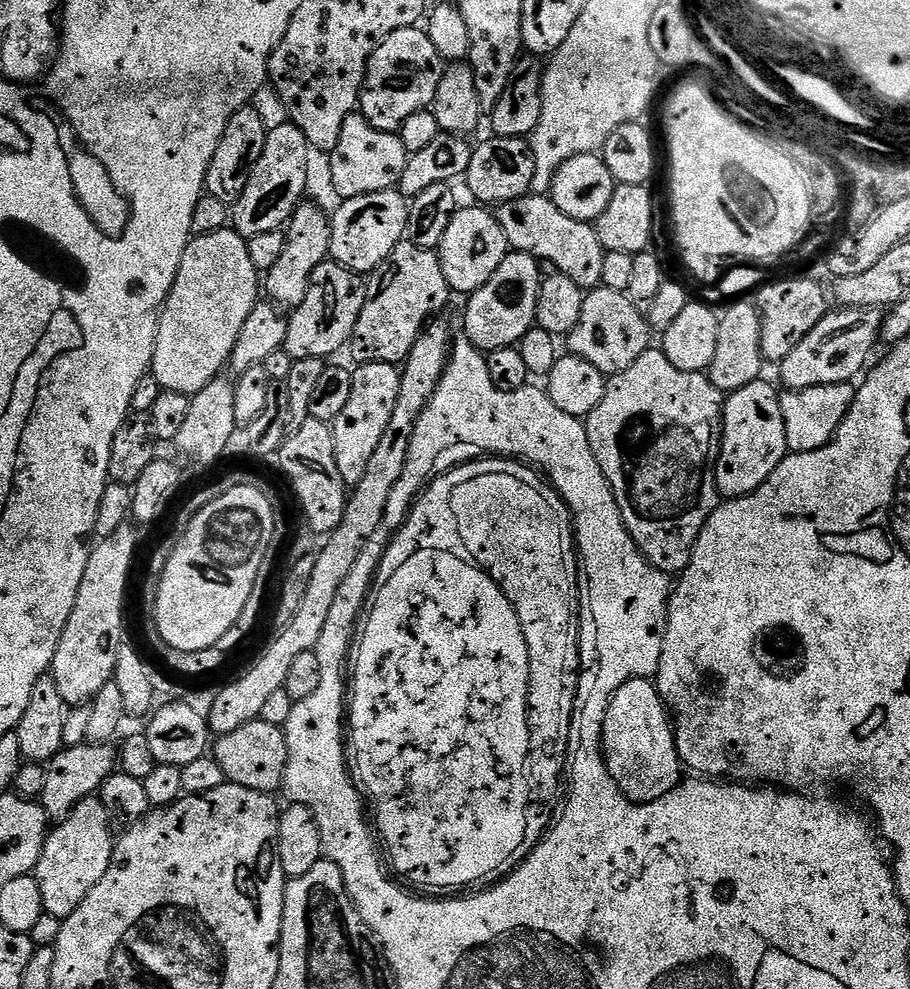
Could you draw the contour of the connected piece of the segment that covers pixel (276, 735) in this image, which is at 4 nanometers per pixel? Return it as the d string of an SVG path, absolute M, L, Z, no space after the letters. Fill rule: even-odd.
M261 719L251 720L246 726L238 726L238 730L219 737L214 744L214 755L227 783L246 786L246 790L255 792L276 794L281 791L288 761L283 728L270 726L270 722Z

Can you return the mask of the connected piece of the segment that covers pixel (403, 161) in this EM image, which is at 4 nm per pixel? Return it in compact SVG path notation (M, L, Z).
M363 114L350 115L342 126L342 134L336 143L336 149L330 153L332 184L336 187L337 194L344 200L349 200L362 194L385 192L387 188L396 188L399 185L403 172L407 168L409 157L410 153L406 150L406 146L402 146L397 133L378 130Z

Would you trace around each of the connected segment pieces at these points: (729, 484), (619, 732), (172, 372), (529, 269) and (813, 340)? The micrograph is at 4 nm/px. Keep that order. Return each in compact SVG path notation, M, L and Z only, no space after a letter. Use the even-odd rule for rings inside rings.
M761 378L750 382L750 386L742 386L742 390L731 393L724 402L724 431L720 438L720 457L716 463L716 487L720 489L721 497L735 498L749 496L766 483L770 474L789 455L786 442L786 426L782 422L780 409L781 393L776 392L775 383L767 384L767 379Z
M637 678L626 682L626 686L614 694L610 710L606 710L602 744L610 778L614 778L622 794L636 804L649 804L670 794L670 790L674 790L682 779L674 724L651 679Z
M231 227L205 236L193 235L186 246L186 254L182 254L172 293L160 309L160 325L150 372L158 378L161 389L174 390L191 398L214 377L221 375L225 371L224 363L227 365L232 359L232 351L242 334L242 326L246 326L246 318L250 318L261 296L262 276L250 258L245 237L238 235Z
M509 251L508 256L502 258L502 266L494 270L494 278L467 297L463 332L466 339L485 354L519 345L520 339L536 323L541 279L539 260L525 252Z
M840 308L829 311L828 315L822 318L822 322L818 322L818 326L814 326L814 330L810 330L810 334L806 334L806 338L802 338L802 342L798 342L798 346L794 346L794 350L790 350L790 354L786 354L784 361L778 365L781 380L779 383L781 385L784 383L785 389L797 392L810 386L846 384L855 381L855 376L869 367L868 359L872 356L872 347L875 346L876 340L878 344L882 336L884 317L885 313L879 308Z

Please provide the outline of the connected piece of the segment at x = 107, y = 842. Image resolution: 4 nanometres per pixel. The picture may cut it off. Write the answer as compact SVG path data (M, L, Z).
M89 798L49 831L34 873L42 890L42 906L47 915L64 921L82 906L90 890L102 882L112 861L114 835L111 826L106 806L98 798Z

